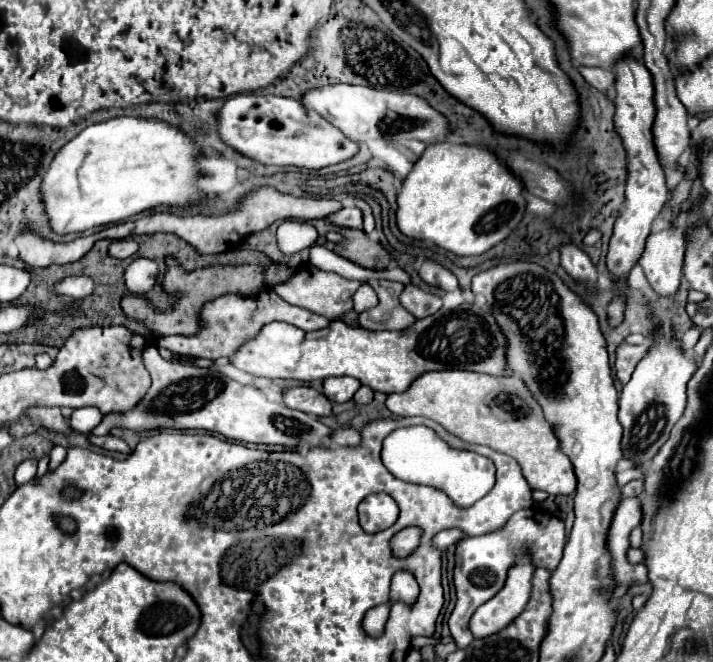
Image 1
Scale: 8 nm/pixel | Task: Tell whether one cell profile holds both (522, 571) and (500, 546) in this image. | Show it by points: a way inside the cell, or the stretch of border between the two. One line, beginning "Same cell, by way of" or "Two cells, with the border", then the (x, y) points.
Two cells, with the border (492, 597), (495, 597), (496, 593), (502, 590), (507, 579), (508, 569), (515, 564), (515, 560), (523, 552), (529, 552), (535, 566), (538, 567)

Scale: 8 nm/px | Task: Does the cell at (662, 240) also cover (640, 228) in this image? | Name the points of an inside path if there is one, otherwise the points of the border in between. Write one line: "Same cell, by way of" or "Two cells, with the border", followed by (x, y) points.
Two cells, with the border (637, 263), (641, 255), (641, 250), (644, 250), (644, 245), (646, 239), (648, 238), (648, 235), (650, 235), (650, 233), (653, 232)

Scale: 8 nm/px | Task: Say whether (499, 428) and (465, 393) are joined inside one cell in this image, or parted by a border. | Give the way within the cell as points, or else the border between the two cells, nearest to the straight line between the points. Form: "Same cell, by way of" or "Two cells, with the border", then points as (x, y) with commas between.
Same cell, by way of (473, 416)

